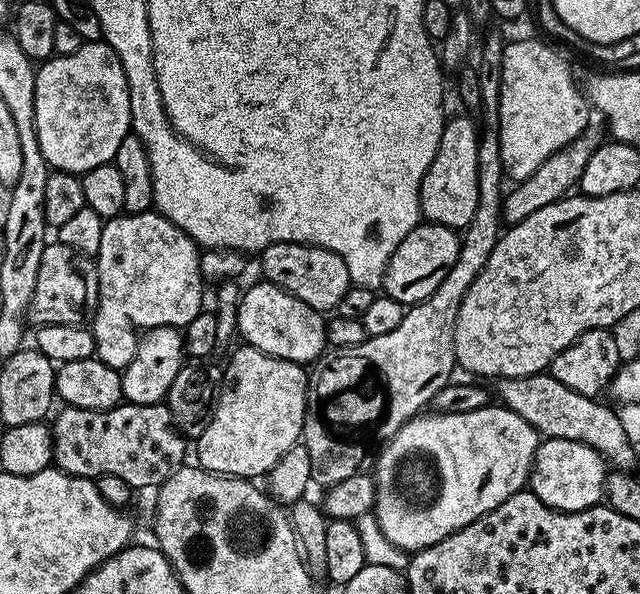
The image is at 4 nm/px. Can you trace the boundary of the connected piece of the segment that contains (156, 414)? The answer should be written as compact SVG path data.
M127 401L108 411L65 406L51 420L52 458L68 475L97 480L102 475L122 477L134 489L156 489L185 462L184 435L177 430L167 402L138 405Z

